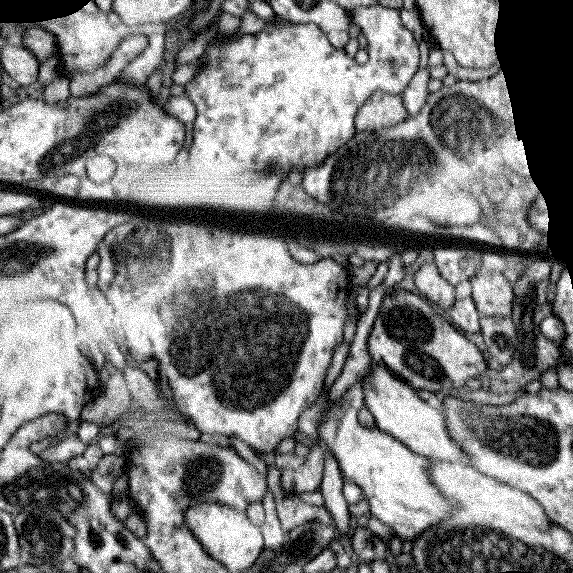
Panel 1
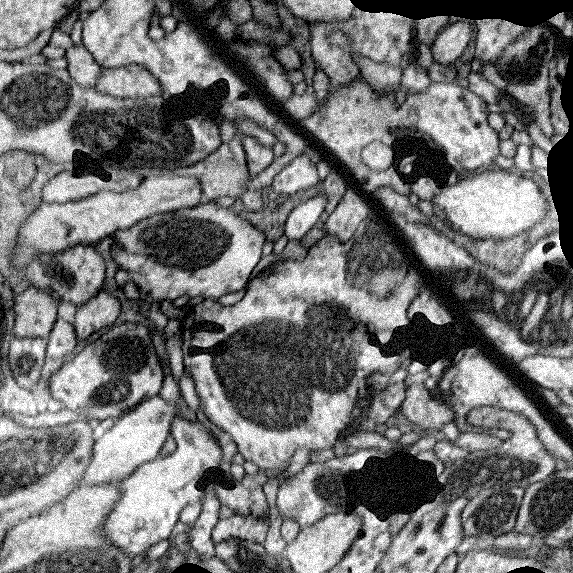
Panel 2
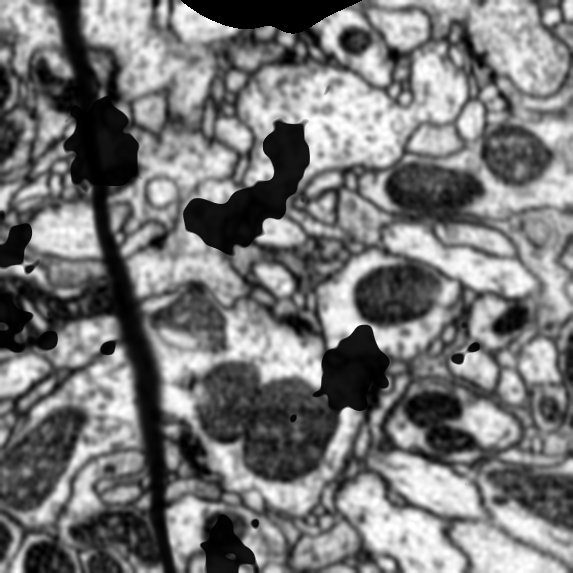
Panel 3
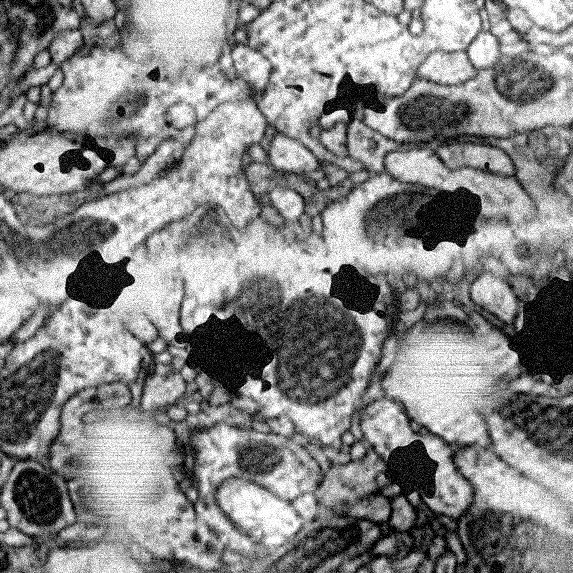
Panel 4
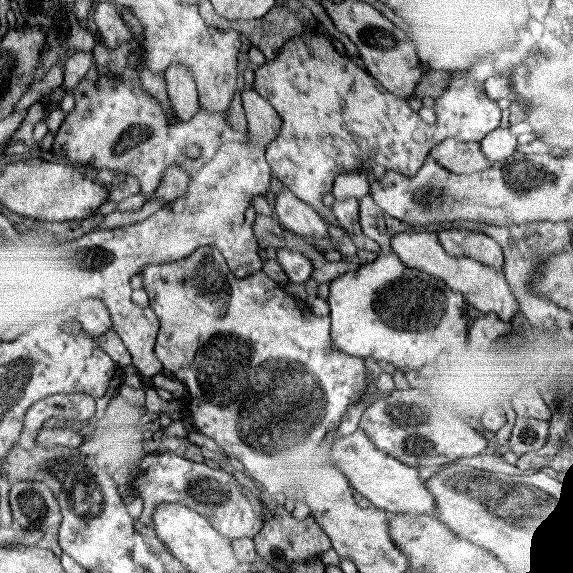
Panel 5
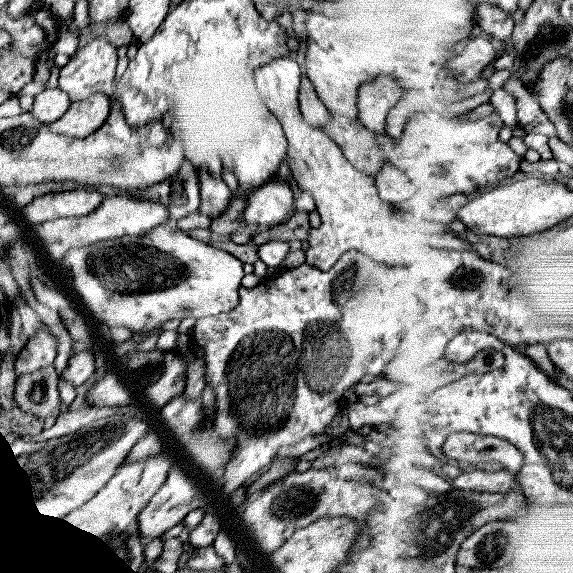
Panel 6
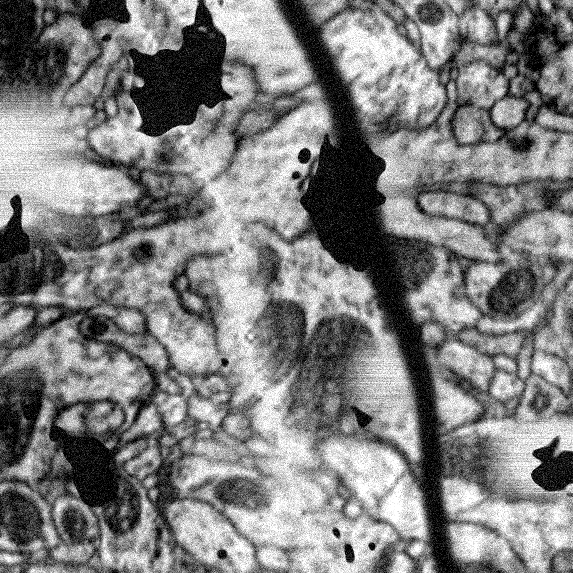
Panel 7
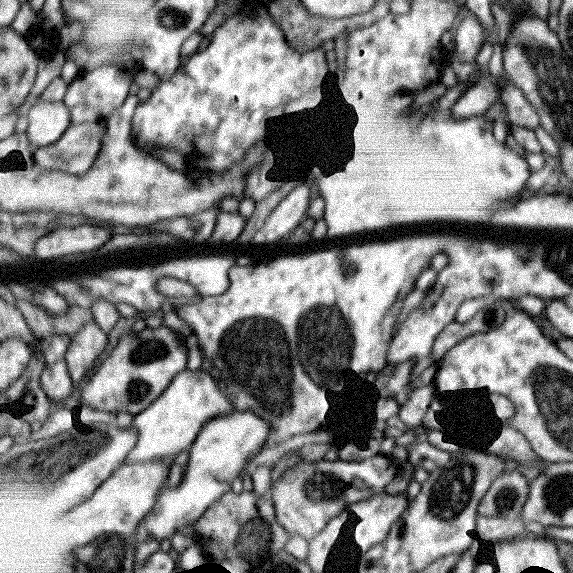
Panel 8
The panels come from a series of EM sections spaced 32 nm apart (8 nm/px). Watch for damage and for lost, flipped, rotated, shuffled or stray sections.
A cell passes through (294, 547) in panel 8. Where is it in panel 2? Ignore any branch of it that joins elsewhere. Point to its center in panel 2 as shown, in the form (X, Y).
(289, 529)

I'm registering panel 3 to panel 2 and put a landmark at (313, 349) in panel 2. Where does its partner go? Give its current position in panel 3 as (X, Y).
(244, 407)

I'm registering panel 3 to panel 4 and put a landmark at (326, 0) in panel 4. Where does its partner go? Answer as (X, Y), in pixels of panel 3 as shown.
(314, 74)

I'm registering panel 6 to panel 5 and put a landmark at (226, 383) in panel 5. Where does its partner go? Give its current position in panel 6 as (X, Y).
(316, 368)

